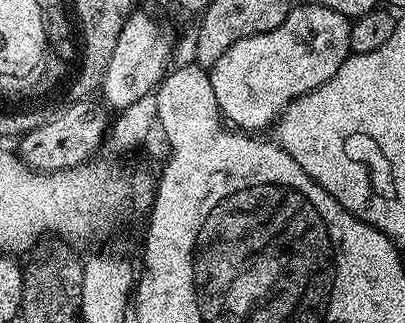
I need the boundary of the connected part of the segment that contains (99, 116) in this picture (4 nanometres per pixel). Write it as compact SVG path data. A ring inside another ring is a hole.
M72 104L57 116L48 116L42 126L21 135L18 155L24 165L36 172L61 172L89 163L92 154L102 148L110 131L109 109L97 104Z

